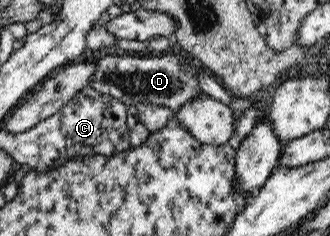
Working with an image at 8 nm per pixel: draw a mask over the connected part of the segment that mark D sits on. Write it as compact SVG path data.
M115 51L99 52L94 60L95 70L89 78L87 86L101 94L111 95L123 102L125 106L133 106L140 102L162 104L177 111L187 100L195 98L202 92L191 69L184 71L179 68L179 62L190 65L185 58L175 55L158 57L136 57L123 55Z

